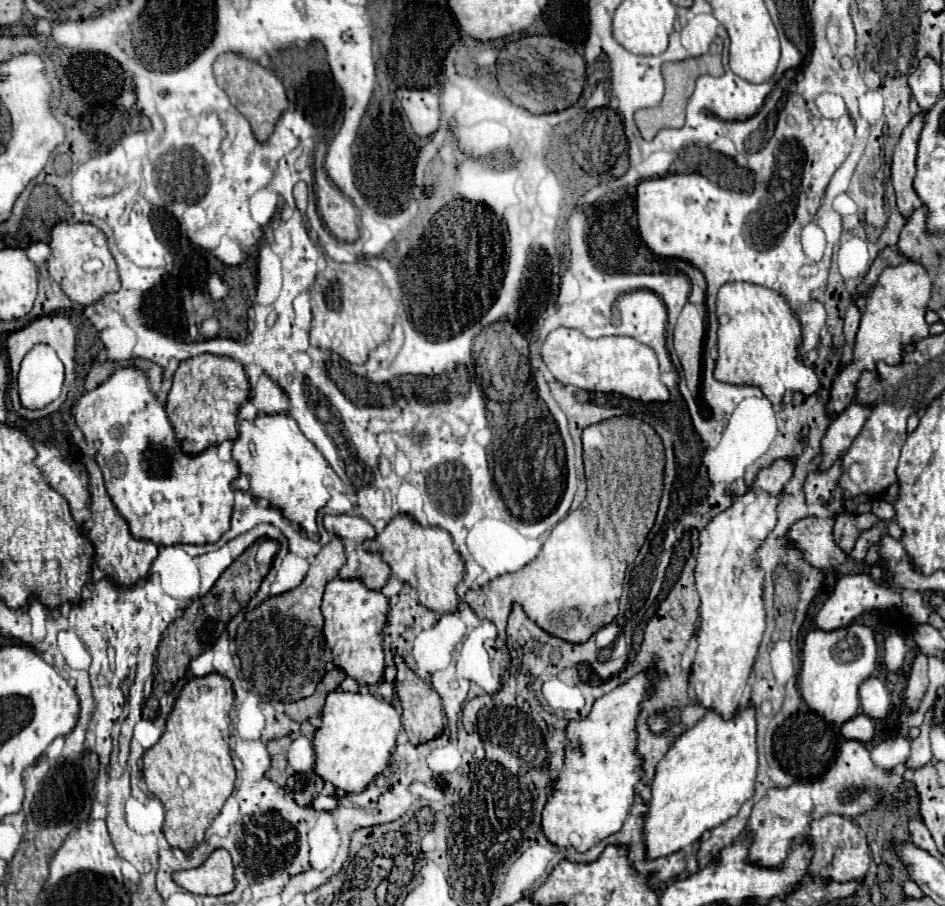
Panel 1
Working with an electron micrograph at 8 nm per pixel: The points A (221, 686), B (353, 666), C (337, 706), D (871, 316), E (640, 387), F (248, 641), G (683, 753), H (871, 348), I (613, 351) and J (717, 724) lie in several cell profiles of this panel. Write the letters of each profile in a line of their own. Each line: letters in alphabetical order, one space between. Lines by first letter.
A
B
C
D H
E I
F
G J

